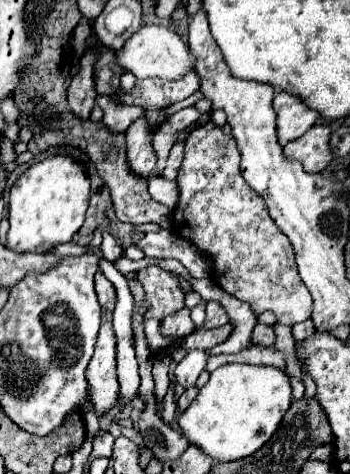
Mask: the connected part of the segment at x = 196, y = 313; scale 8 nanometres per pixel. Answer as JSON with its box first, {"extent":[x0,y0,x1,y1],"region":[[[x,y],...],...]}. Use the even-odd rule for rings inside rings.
{"extent":[191,300,207,329],"region":[[[201,300],[201,302],[191,310],[191,319],[197,329],[201,329],[201,325],[204,323],[206,304],[207,302],[205,300]]]}

